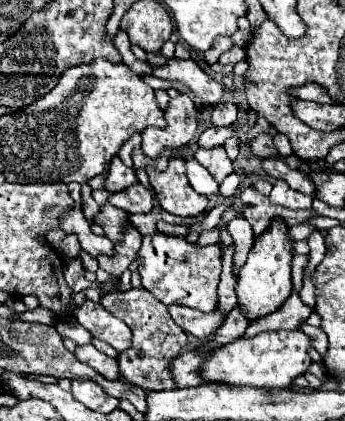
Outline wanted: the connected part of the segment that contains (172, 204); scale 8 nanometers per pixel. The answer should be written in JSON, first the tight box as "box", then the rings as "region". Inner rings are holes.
{"box":[146,156,208,216],"region":[[[172,156],[164,172],[156,172],[152,166],[146,168],[150,184],[158,194],[160,206],[176,216],[200,216],[206,212],[208,198],[196,194],[186,178],[186,160]]]}

